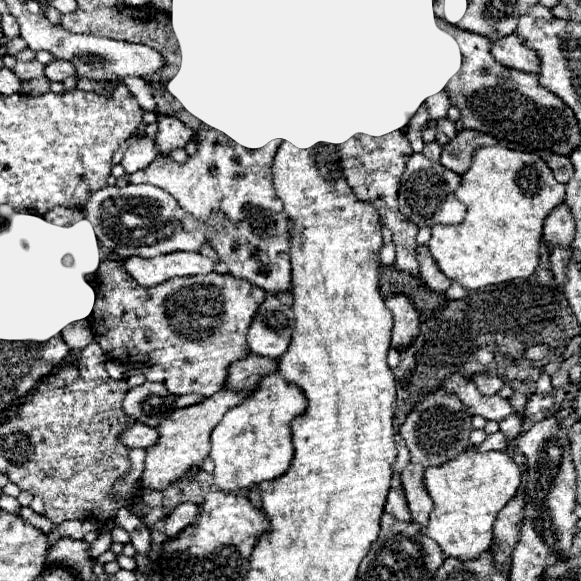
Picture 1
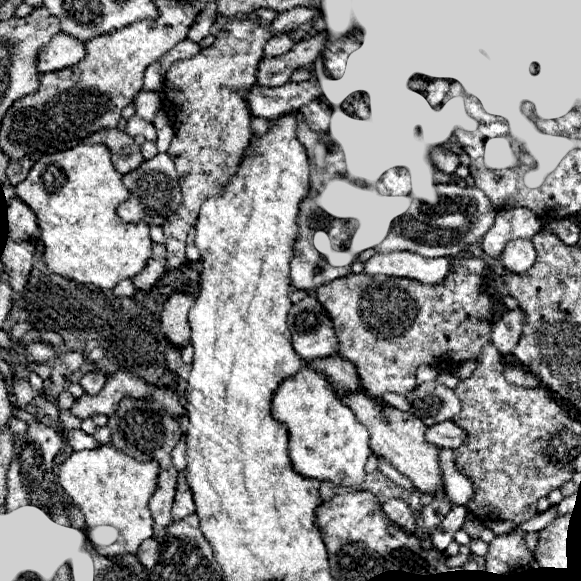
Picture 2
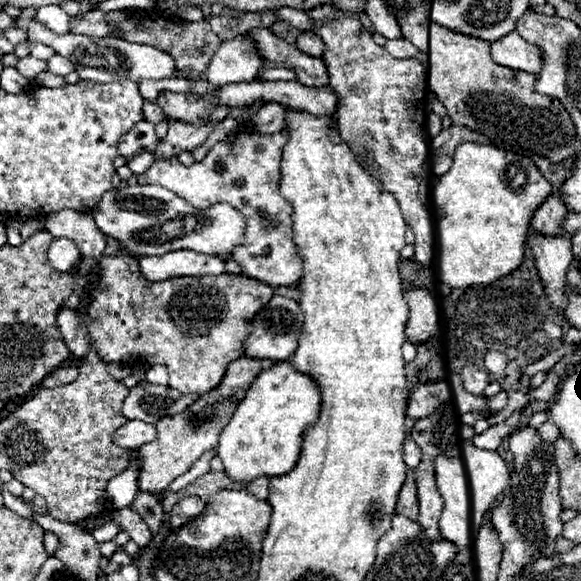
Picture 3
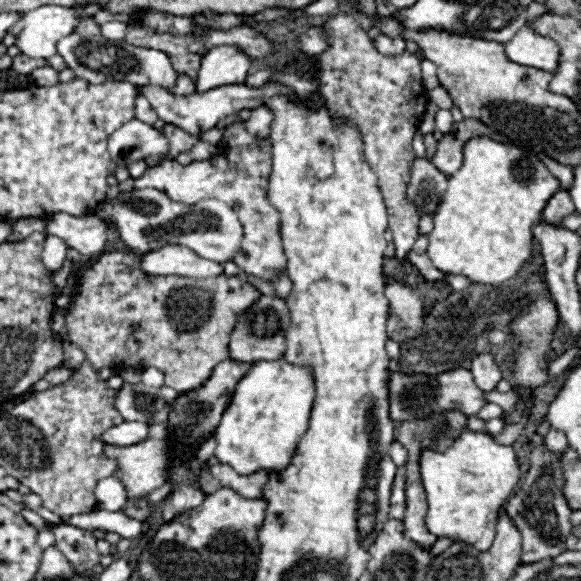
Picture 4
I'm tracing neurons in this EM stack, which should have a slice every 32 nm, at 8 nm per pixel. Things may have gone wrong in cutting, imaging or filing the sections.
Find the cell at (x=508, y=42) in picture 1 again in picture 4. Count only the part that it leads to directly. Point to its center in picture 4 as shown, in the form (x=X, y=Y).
(x=528, y=49)

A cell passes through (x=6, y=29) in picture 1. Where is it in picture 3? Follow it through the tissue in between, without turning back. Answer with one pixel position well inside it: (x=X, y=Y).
(x=15, y=35)

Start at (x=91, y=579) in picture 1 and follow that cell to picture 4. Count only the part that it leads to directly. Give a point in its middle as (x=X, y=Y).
(x=79, y=545)

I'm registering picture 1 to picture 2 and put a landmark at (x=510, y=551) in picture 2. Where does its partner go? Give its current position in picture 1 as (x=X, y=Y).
(x=70, y=551)

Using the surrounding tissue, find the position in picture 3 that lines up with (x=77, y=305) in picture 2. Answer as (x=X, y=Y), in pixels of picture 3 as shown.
(x=491, y=306)

